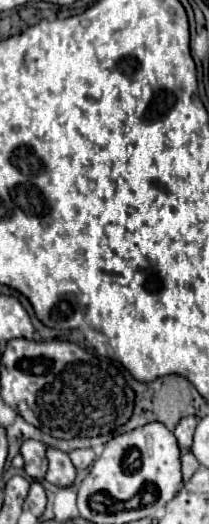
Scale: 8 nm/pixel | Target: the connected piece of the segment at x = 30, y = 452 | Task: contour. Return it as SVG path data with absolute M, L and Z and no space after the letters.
M37 440L23 442L21 454L25 458L25 472L27 472L27 476L31 476L35 480L43 480L45 478L45 472L47 472L45 452L47 452L47 446L43 442L37 442Z

